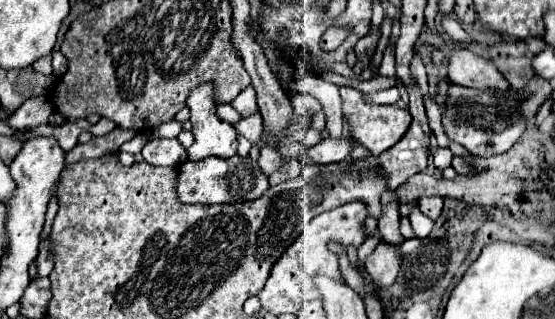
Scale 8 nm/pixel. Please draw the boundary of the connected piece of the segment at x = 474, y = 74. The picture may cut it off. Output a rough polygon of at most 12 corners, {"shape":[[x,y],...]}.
{"shape":[[454,44],[448,78],[502,92],[510,88],[490,60]]}

